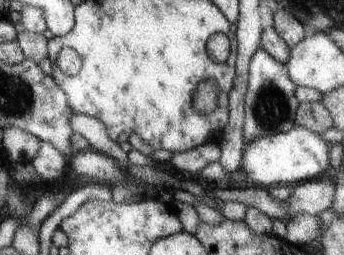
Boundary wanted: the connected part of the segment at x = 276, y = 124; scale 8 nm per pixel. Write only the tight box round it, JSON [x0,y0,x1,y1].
[242,46,299,144]

